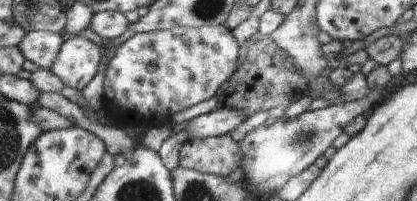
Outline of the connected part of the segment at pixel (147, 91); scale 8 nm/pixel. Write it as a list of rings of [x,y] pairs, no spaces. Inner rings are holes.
[[[224,25],[193,29],[175,26],[164,31],[136,33],[115,48],[107,64],[104,78],[104,101],[108,108],[118,108],[118,112],[136,115],[146,124],[154,127],[164,125],[170,122],[171,116],[176,112],[208,100],[216,94],[216,90],[233,75],[240,63],[238,50],[240,50],[240,45],[232,35],[231,29]]]

